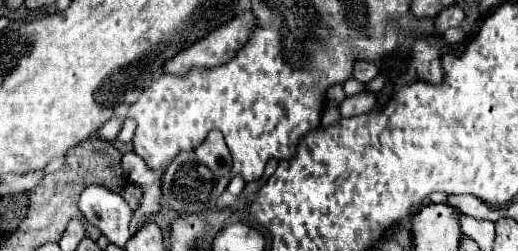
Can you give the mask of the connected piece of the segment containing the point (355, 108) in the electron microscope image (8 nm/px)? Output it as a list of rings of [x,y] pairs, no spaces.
[[[360,92],[356,96],[348,96],[342,104],[340,104],[340,114],[342,118],[352,118],[352,116],[360,116],[366,114],[374,108],[376,98],[372,92]]]

